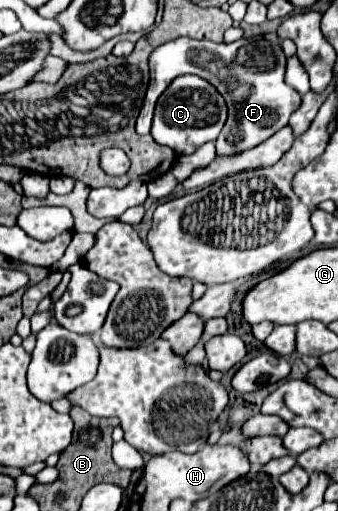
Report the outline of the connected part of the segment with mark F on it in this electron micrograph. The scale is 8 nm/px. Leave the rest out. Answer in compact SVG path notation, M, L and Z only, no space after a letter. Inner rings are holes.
M277 33L243 37L235 43L213 43L205 39L189 39L179 37L157 47L149 57L151 81L147 87L147 95L137 117L137 133L147 135L151 131L155 103L161 93L169 87L169 83L179 75L199 75L207 79L227 101L229 117L227 123L217 137L217 157L235 155L245 149L257 147L261 141L267 141L273 133L289 123L291 113L301 105L299 93L283 81L285 75L285 53L281 49L281 41Z

